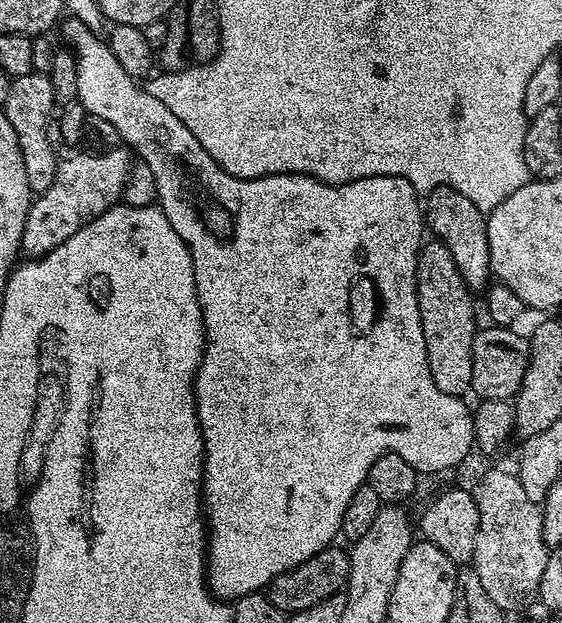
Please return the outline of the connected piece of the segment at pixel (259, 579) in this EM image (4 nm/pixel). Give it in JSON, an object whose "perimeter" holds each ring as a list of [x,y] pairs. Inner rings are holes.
{"perimeter":[[[72,18],[65,21],[64,38],[74,47],[78,64],[78,101],[84,105],[85,115],[101,118],[101,123],[112,127],[115,137],[127,144],[141,162],[150,164],[156,173],[159,209],[168,215],[170,228],[182,236],[194,264],[194,284],[204,317],[204,355],[194,375],[196,415],[204,441],[204,481],[202,483],[202,509],[206,519],[206,581],[209,590],[221,600],[235,600],[263,591],[272,578],[298,564],[310,560],[318,552],[333,545],[340,534],[342,516],[350,504],[350,496],[365,485],[368,473],[383,454],[397,454],[421,475],[436,474],[456,466],[474,450],[472,410],[463,397],[455,398],[438,388],[430,376],[426,360],[426,336],[422,336],[422,320],[418,312],[416,295],[416,265],[420,248],[426,238],[426,219],[421,195],[402,176],[370,176],[346,184],[331,186],[319,182],[309,174],[271,174],[261,178],[233,178],[206,152],[206,148],[186,128],[162,100],[150,92],[137,79],[130,77],[126,68],[118,64],[107,41],[100,38],[84,22]]]}

